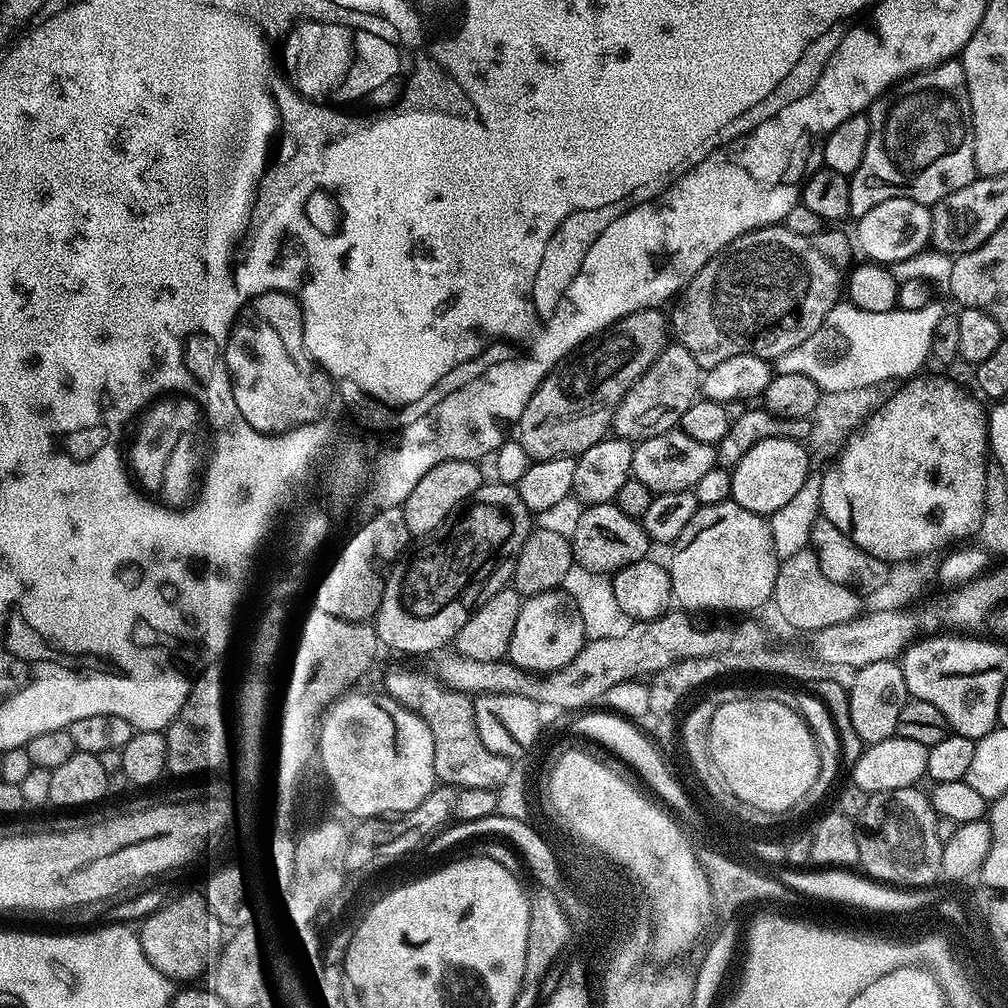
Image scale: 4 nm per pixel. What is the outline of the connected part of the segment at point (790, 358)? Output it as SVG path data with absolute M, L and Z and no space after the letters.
M838 302L830 310L830 314L826 314L824 324L818 326L818 330L814 330L814 334L810 334L810 338L806 338L806 342L802 342L802 346L794 346L794 350L790 350L786 354L776 357L774 361L775 371L779 374L806 374L806 378L810 378L820 388L821 393L833 392L834 390L854 390L854 386L870 386L874 382L882 382L883 380L894 380L903 382L919 373L924 363L929 363L932 355L932 339L936 333L938 322L945 316L945 309L940 309L939 303L933 302L922 306L922 310L902 310L896 308L891 312L871 312L870 310L862 310L856 308L850 302Z

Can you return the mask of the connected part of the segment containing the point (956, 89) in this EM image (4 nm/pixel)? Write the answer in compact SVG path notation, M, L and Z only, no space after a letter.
M959 59L943 60L938 66L924 72L913 72L896 81L869 106L866 115L870 122L866 154L862 154L862 166L858 166L848 182L850 213L853 217L866 215L874 210L874 206L878 206L878 202L886 202L890 198L910 198L919 204L931 206L946 198L946 194L954 194L954 190L962 190L962 186L970 186L970 182L977 179L970 94L964 66Z

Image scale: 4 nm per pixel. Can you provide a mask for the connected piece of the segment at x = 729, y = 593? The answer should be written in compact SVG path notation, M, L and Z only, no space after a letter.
M733 499L706 504L690 518L674 542L672 598L681 609L729 608L732 612L763 609L773 599L781 561L765 517L738 506Z

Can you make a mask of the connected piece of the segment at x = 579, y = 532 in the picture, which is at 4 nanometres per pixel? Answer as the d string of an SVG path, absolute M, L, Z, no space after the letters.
M614 502L593 504L576 520L576 533L571 533L575 559L601 574L615 574L619 568L630 566L649 555L650 539L643 523L637 517L623 511Z

